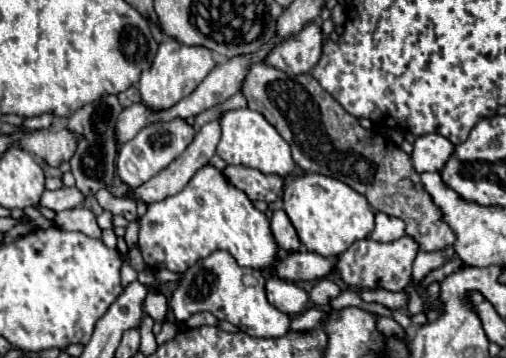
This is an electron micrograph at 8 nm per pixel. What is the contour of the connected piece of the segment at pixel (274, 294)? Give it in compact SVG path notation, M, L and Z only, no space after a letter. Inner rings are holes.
M268 277L266 297L276 309L280 309L286 315L298 315L308 305L308 293L304 289L278 277Z

